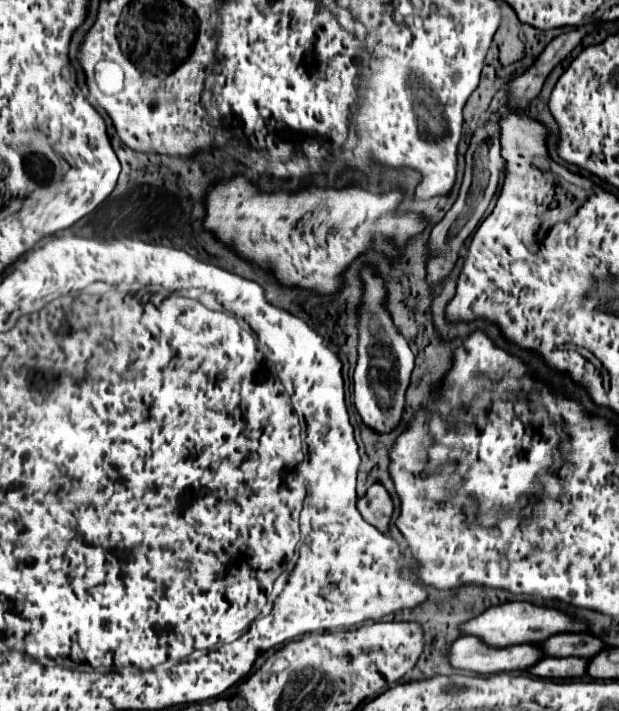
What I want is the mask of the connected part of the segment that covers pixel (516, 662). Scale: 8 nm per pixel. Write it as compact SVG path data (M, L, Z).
M459 637L447 651L447 661L453 669L477 675L493 675L503 671L523 671L523 667L543 659L543 653L531 645L511 645L499 651L483 647L477 639Z

